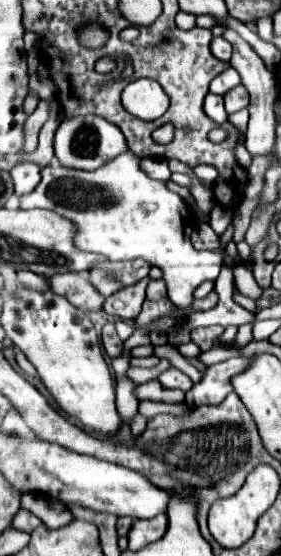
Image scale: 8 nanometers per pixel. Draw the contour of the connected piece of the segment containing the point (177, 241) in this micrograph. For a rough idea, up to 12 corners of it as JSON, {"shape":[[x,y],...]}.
{"shape":[[133,151],[95,171],[41,169],[21,209],[79,227],[111,261],[147,259],[173,305],[221,271],[185,201]]}

